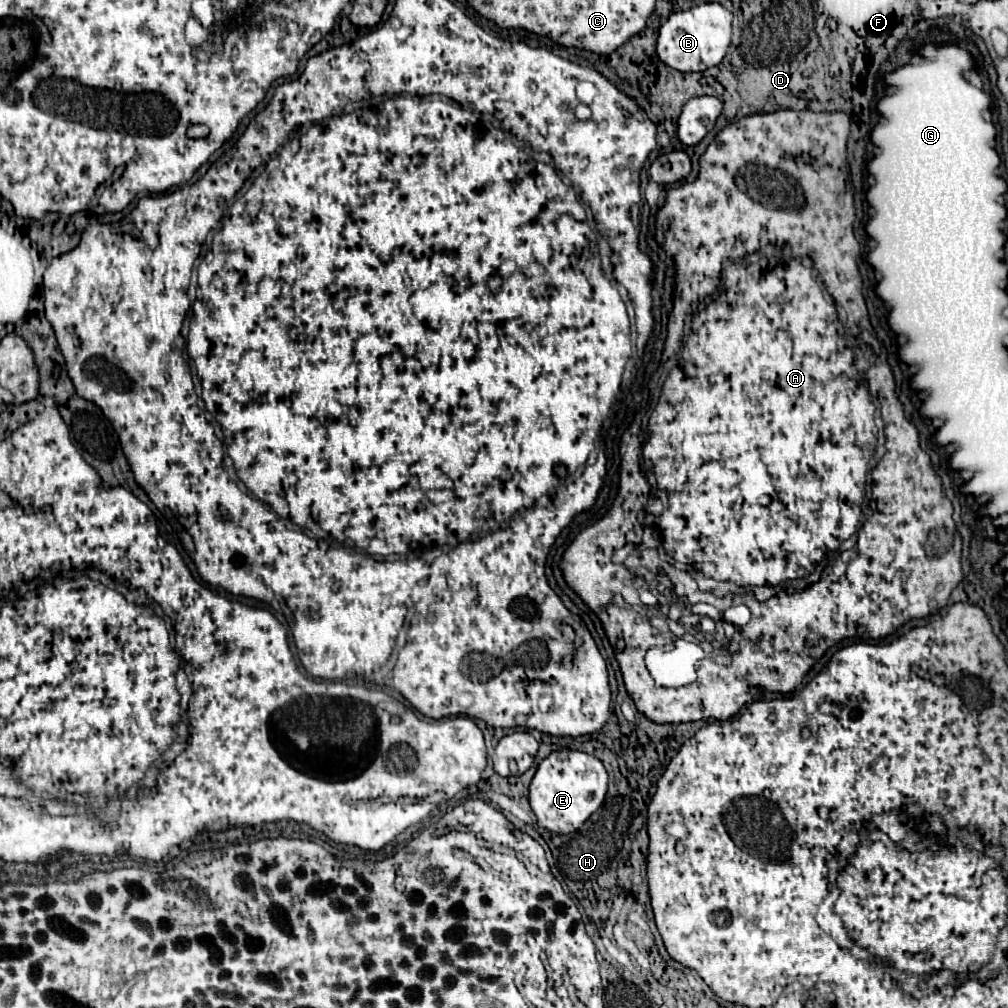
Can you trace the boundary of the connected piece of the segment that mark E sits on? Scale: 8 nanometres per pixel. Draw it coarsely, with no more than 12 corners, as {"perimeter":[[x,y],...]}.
{"perimeter":[[582,751],[550,753],[530,783],[542,829],[576,831],[608,773]]}

